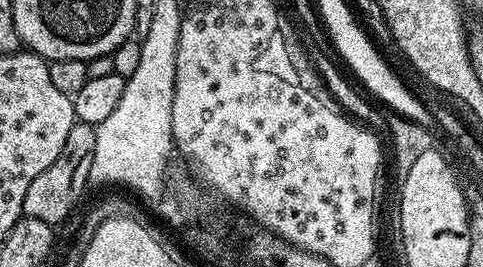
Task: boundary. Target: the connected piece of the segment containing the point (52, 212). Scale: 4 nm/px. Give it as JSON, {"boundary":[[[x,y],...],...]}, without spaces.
{"boundary":[[[77,122],[74,128],[70,128],[70,136],[66,136],[66,144],[58,160],[46,168],[46,172],[38,172],[34,176],[30,188],[26,188],[26,200],[24,201],[23,217],[33,217],[34,220],[45,221],[53,228],[59,227],[59,222],[64,222],[73,217],[76,205],[84,194],[84,186],[89,185],[90,164],[94,160],[94,140],[96,139],[96,127]]]}

